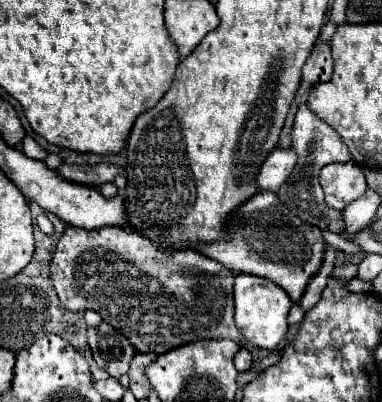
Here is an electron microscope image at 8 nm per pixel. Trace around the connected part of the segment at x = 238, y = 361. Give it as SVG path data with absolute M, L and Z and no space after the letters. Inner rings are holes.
M241 348L237 354L235 354L235 368L239 372L247 372L253 364L253 358L251 358L251 352L247 348Z

